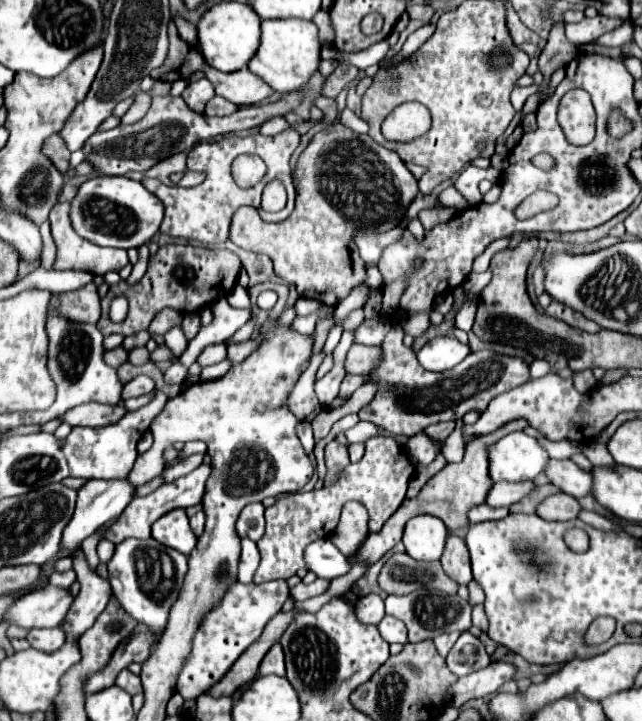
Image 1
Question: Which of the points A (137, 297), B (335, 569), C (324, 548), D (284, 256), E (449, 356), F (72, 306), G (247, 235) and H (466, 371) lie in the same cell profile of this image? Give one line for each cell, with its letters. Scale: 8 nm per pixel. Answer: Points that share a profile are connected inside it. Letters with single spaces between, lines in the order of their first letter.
A
B C
D G
E
F
H

